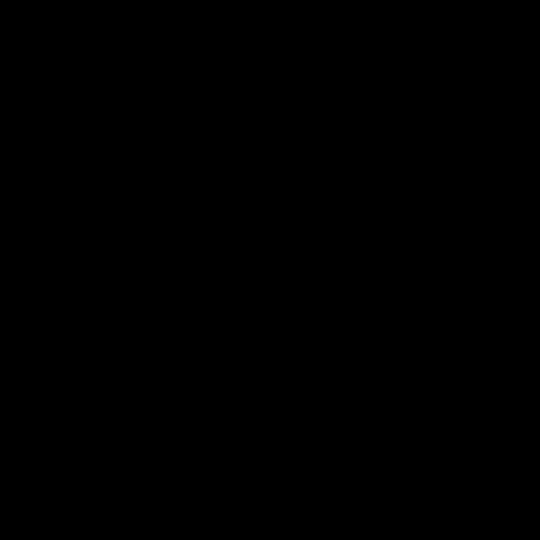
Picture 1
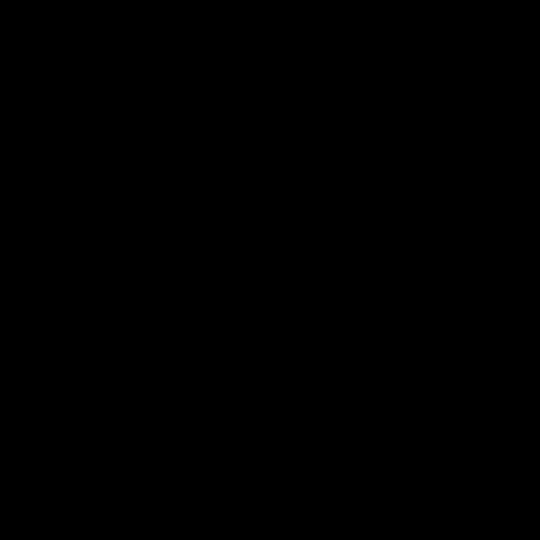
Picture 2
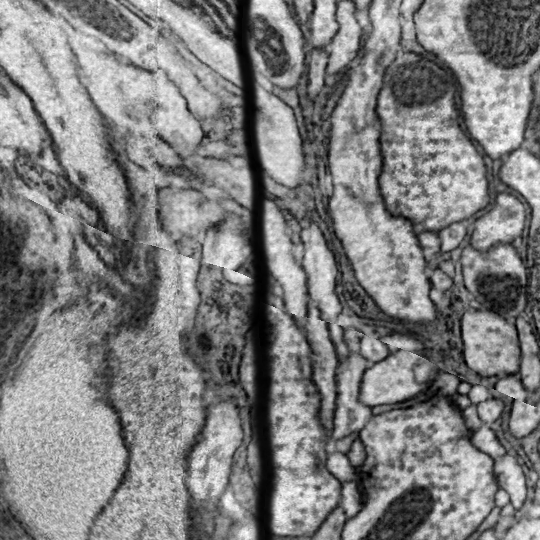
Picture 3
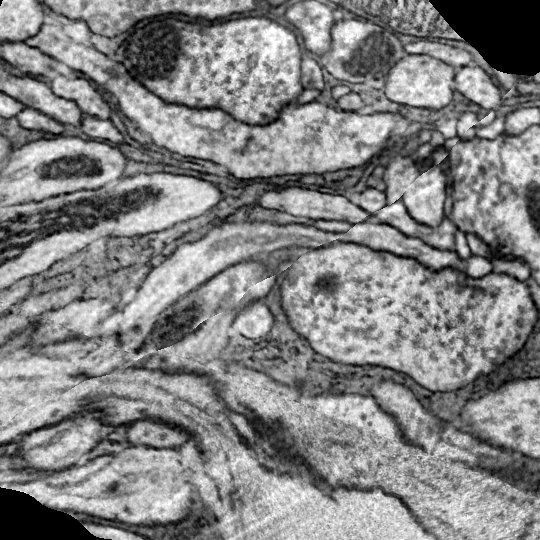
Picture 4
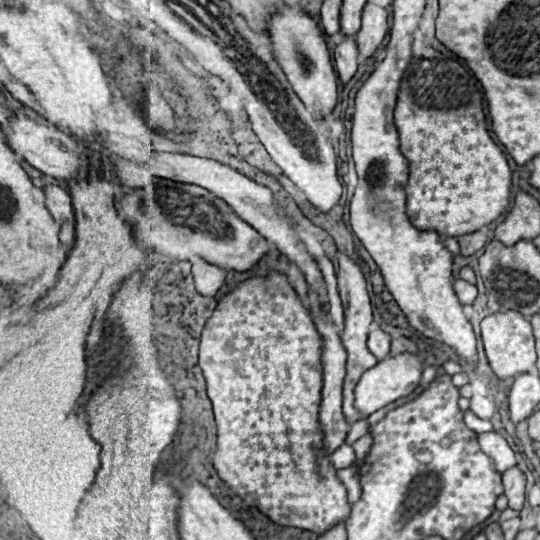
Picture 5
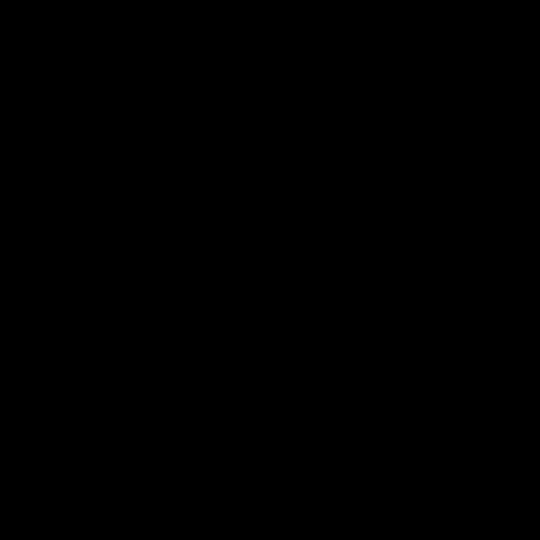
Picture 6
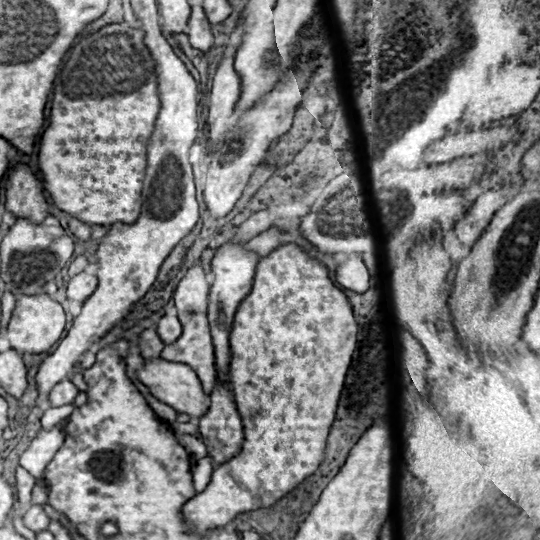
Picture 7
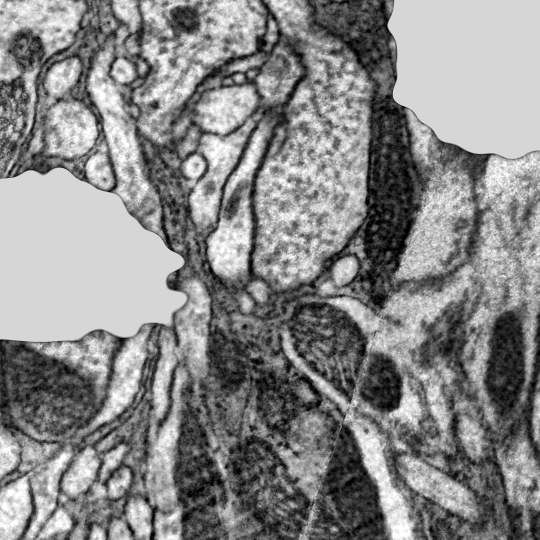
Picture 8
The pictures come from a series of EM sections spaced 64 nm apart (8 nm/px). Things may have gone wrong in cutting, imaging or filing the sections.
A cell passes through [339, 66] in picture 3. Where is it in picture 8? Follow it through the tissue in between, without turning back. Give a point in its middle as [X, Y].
[83, 470]

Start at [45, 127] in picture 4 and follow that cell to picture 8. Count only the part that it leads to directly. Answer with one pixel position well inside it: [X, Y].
[120, 481]

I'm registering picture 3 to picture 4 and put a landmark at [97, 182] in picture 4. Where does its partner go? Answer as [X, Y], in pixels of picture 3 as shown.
[265, 77]

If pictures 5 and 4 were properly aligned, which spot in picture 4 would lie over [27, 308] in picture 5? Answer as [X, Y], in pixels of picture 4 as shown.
[224, 505]

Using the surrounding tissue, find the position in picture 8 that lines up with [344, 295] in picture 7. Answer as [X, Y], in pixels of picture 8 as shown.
[339, 253]

